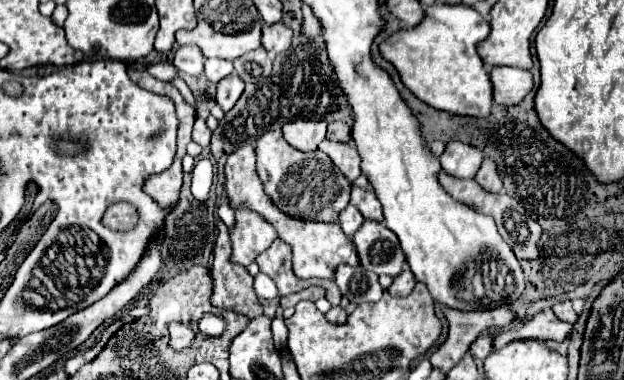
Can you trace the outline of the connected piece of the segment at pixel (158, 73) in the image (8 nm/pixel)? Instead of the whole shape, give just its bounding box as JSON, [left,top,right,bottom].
[146,62,178,80]

